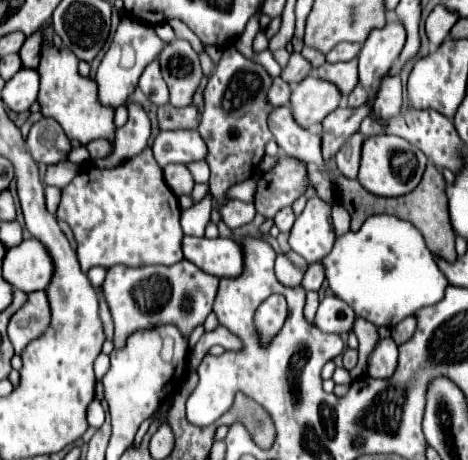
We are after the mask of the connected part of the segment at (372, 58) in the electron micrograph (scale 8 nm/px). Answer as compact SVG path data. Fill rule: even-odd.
M390 16L386 26L380 30L372 30L362 50L358 54L360 60L360 84L370 88L384 74L388 74L392 60L400 56L406 42L406 30L400 26L400 20Z

